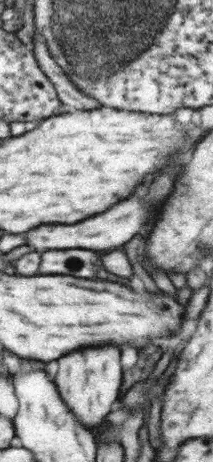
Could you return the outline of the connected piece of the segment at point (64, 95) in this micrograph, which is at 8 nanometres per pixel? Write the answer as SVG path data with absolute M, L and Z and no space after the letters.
M35 39L37 47L37 57L40 67L45 71L48 78L54 84L59 98L69 108L69 110L97 109L100 103L85 95L68 77L65 72L57 65L57 62L51 57L46 43Z

